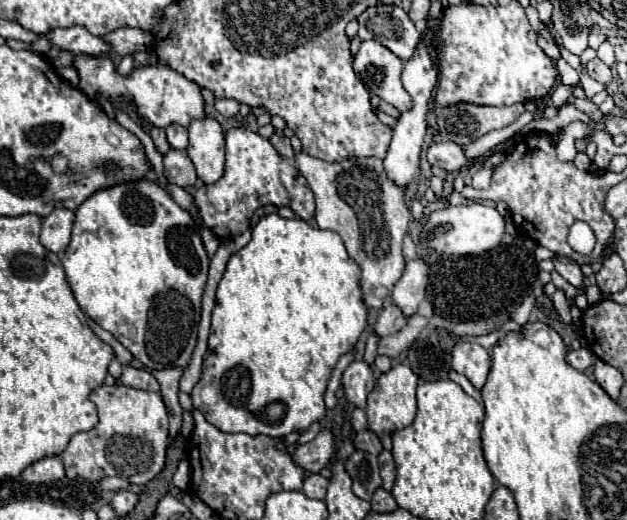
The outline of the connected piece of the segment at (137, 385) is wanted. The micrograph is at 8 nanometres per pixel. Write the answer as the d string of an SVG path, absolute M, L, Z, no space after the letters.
M124 367L122 369L120 383L128 385L128 387L134 387L134 389L142 389L142 391L158 391L158 387L160 387L158 381L150 373L134 369L134 367Z

